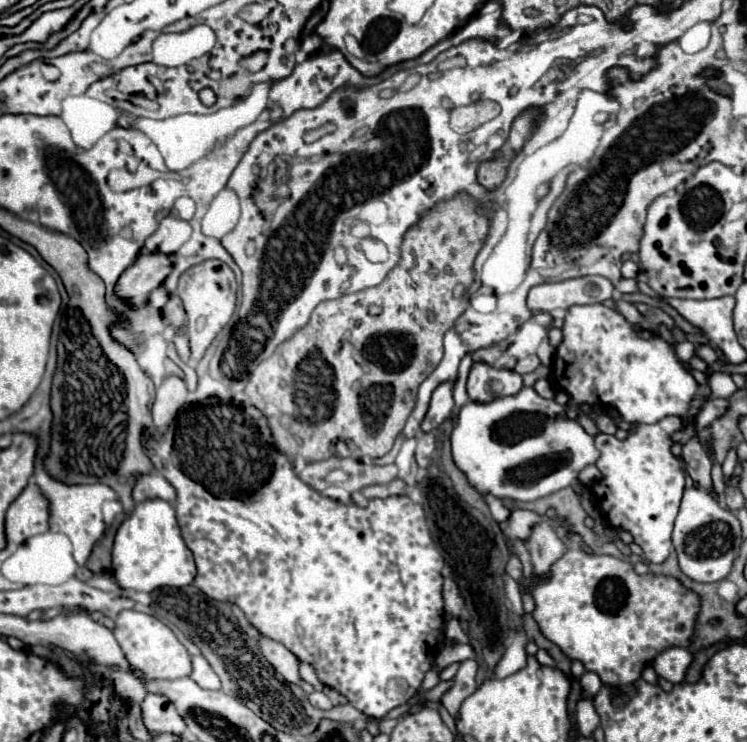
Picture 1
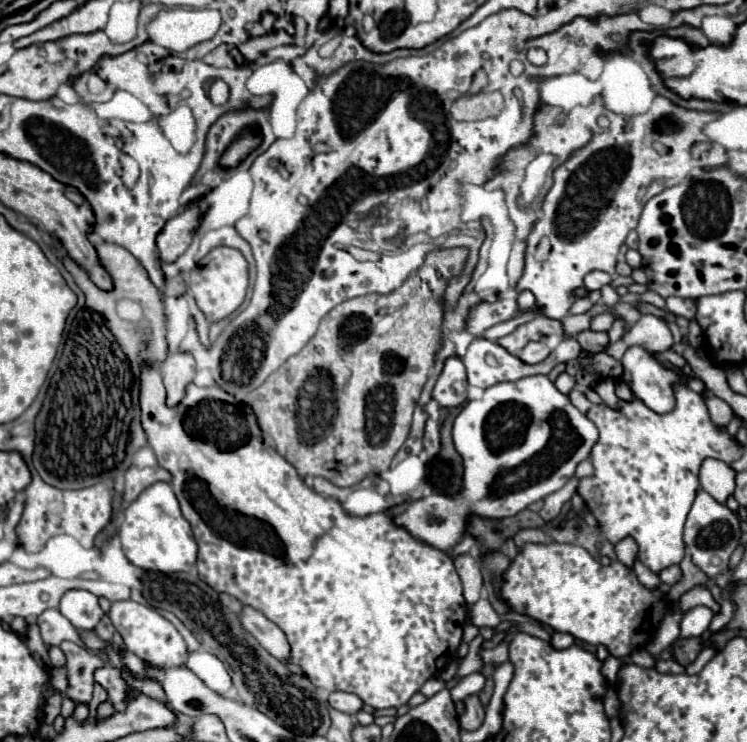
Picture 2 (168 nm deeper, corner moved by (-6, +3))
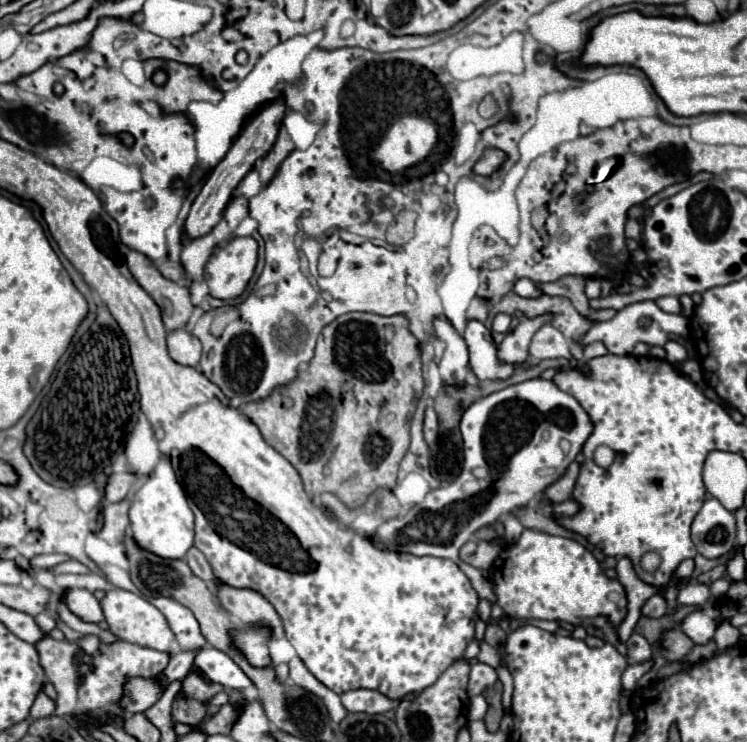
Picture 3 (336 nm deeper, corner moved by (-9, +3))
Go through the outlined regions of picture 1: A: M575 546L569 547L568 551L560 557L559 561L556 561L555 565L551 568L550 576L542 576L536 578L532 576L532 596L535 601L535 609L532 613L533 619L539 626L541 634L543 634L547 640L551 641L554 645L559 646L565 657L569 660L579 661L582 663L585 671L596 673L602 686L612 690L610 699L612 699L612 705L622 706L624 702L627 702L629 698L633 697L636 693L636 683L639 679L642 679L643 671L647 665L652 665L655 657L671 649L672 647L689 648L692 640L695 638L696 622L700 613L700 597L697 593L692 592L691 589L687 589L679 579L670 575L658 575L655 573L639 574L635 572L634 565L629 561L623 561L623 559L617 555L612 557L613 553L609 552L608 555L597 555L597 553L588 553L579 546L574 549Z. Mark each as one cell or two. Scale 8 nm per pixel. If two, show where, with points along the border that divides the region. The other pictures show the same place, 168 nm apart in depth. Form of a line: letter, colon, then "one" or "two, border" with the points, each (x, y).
A: one

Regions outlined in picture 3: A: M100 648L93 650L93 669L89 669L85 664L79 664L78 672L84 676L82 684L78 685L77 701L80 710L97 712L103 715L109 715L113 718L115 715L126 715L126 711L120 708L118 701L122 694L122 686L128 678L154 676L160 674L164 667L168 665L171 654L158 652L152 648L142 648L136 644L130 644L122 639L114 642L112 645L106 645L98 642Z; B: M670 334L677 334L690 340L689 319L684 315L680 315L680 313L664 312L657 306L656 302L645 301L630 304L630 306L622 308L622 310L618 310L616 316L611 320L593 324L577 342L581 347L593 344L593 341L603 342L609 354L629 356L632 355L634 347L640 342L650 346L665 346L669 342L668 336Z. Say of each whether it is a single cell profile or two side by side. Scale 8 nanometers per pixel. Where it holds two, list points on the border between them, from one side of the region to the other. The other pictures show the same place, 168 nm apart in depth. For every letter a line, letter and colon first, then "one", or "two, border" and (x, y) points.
A: one
B: one

